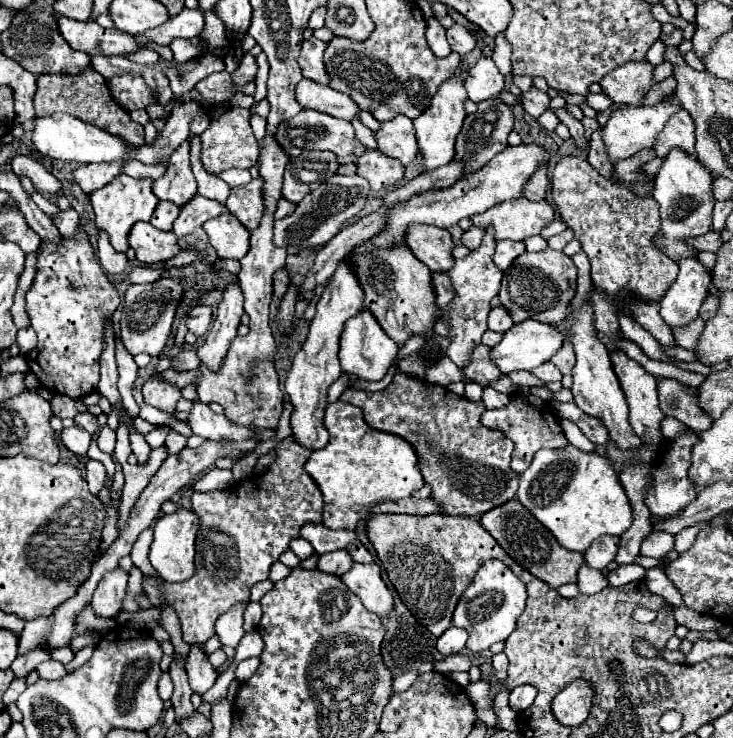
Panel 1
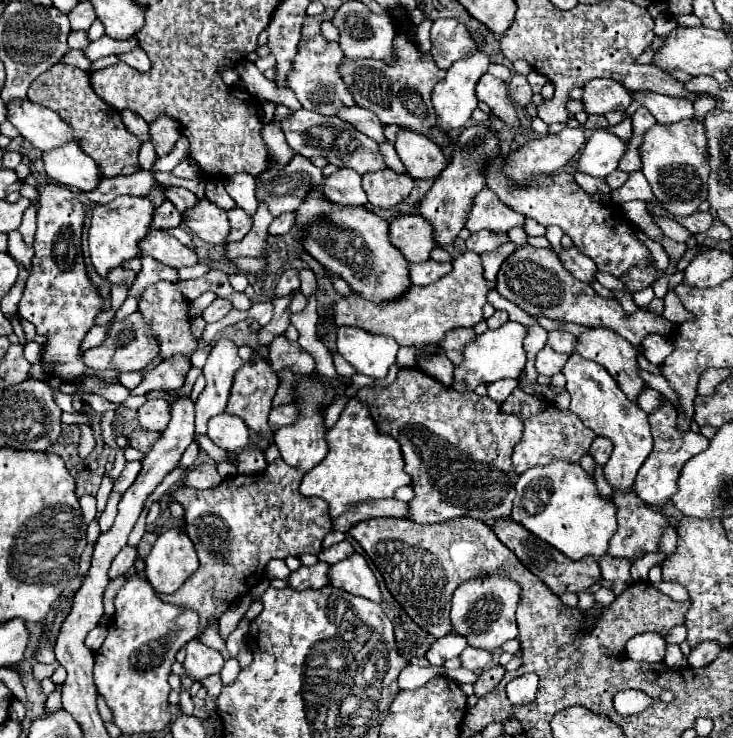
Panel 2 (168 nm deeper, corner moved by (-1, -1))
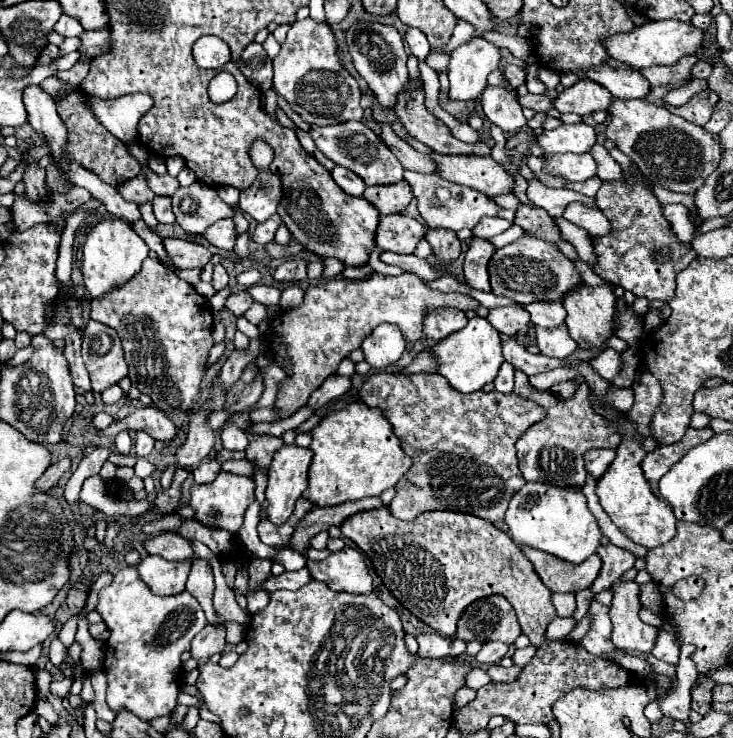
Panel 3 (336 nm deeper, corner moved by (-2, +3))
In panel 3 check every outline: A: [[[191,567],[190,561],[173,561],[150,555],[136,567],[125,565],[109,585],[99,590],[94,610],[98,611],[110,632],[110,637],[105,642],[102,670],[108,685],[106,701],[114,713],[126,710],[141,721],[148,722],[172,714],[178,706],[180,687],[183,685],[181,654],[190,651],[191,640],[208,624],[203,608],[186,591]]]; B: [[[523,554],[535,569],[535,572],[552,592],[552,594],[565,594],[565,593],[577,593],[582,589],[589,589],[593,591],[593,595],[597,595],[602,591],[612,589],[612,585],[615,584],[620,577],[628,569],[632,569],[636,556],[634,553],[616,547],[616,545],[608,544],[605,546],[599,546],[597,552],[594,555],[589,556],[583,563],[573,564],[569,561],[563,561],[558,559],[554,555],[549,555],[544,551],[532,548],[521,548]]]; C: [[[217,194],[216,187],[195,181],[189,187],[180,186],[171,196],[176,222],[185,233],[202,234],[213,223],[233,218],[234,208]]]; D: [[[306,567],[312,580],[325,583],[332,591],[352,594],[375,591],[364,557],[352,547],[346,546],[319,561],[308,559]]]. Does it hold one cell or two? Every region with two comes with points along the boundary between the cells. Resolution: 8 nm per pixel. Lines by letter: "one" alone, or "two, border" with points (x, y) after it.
A: two, border (136, 567), (140, 580), (155, 594), (164, 596), (185, 590)
B: two, border (597, 552), (596, 554), (600, 559), (601, 566), (590, 587)
C: one
D: one

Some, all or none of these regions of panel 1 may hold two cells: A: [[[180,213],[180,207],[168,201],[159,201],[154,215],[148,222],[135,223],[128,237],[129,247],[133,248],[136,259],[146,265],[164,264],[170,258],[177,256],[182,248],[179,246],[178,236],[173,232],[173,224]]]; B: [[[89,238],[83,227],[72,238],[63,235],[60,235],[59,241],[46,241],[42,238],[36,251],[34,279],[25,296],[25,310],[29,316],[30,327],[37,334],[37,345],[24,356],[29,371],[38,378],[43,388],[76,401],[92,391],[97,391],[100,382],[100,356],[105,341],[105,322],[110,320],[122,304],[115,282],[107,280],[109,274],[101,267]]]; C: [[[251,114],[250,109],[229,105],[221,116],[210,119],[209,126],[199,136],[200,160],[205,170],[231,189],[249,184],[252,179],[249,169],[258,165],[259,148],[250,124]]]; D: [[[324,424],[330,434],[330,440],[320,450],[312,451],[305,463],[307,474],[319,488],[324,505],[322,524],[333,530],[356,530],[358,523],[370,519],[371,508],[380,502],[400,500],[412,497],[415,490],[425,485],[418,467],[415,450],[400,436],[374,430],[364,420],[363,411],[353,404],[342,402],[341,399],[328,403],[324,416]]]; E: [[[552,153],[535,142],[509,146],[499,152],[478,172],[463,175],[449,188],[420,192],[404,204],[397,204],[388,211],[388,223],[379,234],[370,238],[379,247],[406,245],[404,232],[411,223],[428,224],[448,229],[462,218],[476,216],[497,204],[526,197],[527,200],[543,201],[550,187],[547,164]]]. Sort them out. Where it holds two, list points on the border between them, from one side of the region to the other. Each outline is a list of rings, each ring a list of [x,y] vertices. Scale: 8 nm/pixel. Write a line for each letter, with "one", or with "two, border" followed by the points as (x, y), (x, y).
A: two, border (148, 222), (160, 229), (172, 231)
B: one
C: two, border (248, 169), (224, 169), (216, 175)
D: one
E: two, border (546, 167), (542, 166), (526, 182), (522, 192), (523, 196)

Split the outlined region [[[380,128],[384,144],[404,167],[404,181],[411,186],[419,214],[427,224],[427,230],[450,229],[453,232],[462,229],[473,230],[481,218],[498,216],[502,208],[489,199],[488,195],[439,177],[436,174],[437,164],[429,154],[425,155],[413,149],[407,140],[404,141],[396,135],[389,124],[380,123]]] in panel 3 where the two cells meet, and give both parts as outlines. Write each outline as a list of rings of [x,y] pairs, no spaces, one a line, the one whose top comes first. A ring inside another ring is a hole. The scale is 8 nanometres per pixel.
[[[380,123],[380,128],[384,144],[397,157],[404,170],[436,174],[437,164],[429,154],[425,155],[413,149],[407,140],[404,141],[396,135],[389,124]]]
[[[404,170],[404,181],[407,181],[411,186],[414,200],[418,204],[419,214],[427,224],[427,230],[450,229],[453,232],[462,229],[473,230],[481,218],[498,216],[500,209],[502,209],[485,193],[480,193],[465,185],[446,181],[437,174]]]

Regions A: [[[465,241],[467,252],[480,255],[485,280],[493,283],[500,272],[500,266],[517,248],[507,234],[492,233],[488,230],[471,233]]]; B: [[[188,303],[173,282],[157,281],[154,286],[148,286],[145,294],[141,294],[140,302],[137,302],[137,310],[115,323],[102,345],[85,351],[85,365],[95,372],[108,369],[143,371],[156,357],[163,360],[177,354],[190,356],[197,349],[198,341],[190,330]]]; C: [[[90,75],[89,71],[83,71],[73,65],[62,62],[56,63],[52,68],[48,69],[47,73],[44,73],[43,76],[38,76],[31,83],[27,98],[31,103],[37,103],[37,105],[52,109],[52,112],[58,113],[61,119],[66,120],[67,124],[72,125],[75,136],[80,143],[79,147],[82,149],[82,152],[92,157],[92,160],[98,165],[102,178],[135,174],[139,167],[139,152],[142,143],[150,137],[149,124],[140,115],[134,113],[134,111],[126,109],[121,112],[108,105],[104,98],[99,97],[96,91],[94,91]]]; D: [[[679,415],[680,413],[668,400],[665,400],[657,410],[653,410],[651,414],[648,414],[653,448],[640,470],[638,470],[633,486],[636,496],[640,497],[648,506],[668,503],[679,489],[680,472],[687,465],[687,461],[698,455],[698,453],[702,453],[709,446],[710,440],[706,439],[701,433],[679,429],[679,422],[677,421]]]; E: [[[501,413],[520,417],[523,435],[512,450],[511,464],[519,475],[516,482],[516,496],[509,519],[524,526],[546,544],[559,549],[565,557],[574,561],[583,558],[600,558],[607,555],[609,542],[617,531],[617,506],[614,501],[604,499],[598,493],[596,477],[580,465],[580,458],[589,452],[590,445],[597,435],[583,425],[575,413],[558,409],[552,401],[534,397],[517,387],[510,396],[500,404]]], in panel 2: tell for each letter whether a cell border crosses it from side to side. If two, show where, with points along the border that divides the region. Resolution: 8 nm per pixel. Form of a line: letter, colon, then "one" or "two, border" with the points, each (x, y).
A: two, border (509, 240), (500, 244), (495, 249), (483, 252), (480, 255)
B: two, border (136, 310), (143, 317), (148, 325), (149, 333), (156, 341), (158, 356)
C: two, border (120, 111), (119, 115), (123, 124), (143, 141)
D: one
E: two, border (578, 462), (567, 459), (553, 459), (545, 464), (535, 464), (519, 475)

